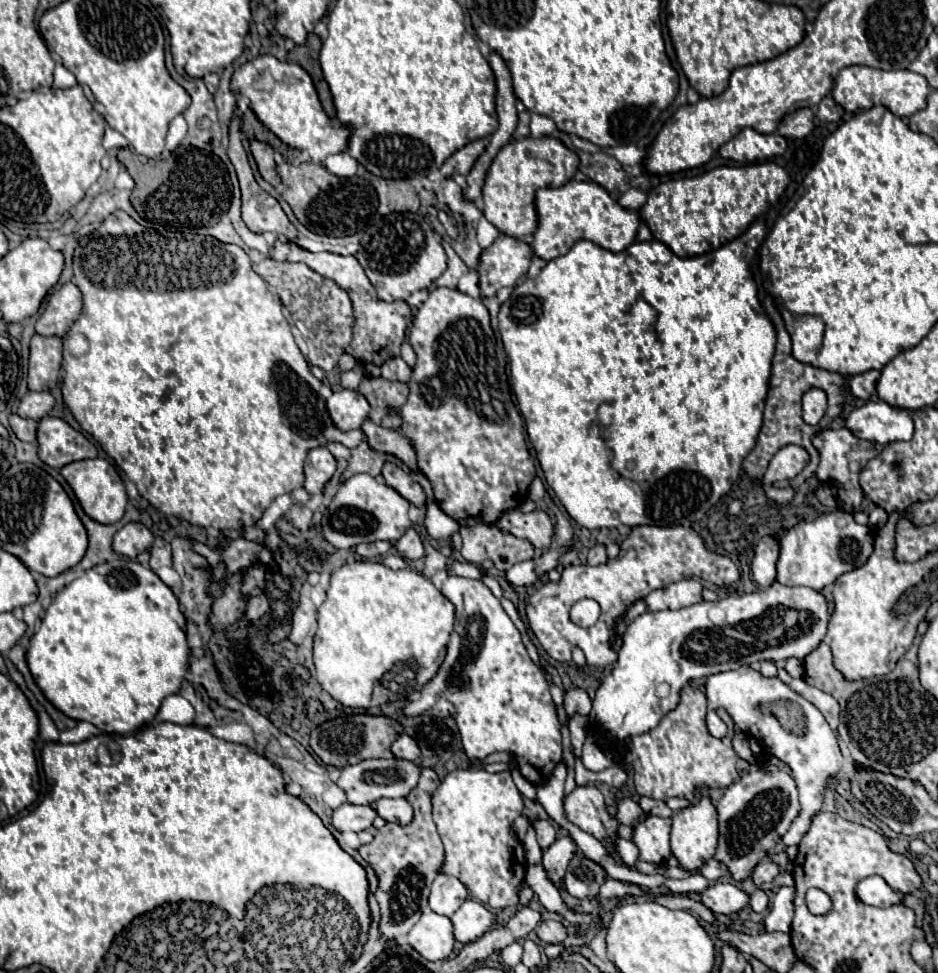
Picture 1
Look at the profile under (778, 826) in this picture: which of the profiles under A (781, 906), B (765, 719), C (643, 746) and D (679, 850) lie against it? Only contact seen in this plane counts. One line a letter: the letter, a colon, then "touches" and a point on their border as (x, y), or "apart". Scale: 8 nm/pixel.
A: apart
B: touches (798, 801)
C: touches (732, 782)
D: touches (718, 827)

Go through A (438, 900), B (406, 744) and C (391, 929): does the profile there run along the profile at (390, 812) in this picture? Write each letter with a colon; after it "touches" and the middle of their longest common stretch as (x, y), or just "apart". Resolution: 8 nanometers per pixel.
A: apart
B: apart
C: touches (412, 816)

